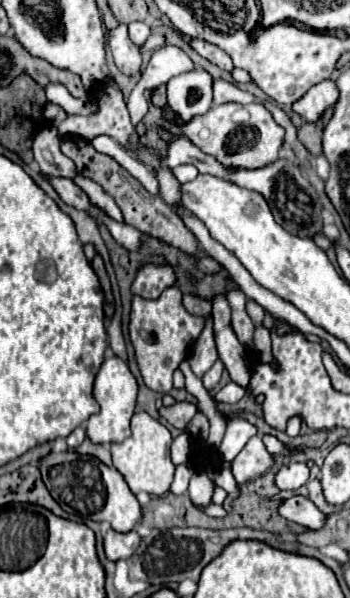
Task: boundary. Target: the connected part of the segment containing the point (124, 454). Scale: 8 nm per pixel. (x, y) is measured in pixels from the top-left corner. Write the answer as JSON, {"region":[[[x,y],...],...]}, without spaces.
{"region":[[[144,411],[134,413],[130,425],[132,425],[132,435],[122,443],[112,443],[114,467],[124,475],[134,495],[148,493],[162,497],[164,493],[170,491],[170,483],[176,469],[174,463],[170,461],[170,443],[172,443],[170,431]]]}

